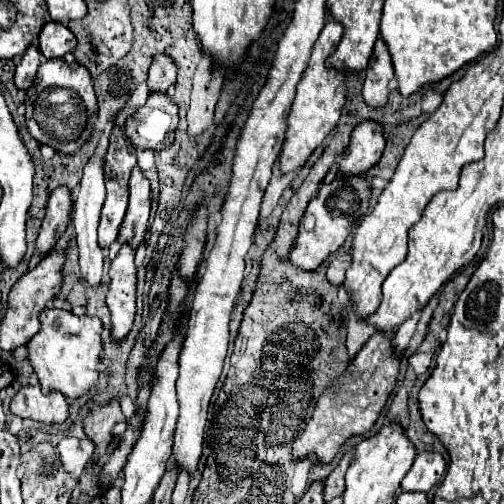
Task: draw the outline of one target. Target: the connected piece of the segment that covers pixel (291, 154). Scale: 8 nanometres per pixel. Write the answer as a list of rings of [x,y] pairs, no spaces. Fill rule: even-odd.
[[[327,23],[319,35],[319,39],[313,45],[313,53],[309,57],[309,65],[301,75],[301,81],[297,83],[297,93],[293,99],[293,105],[289,109],[287,117],[287,131],[285,131],[285,143],[279,155],[279,171],[291,173],[299,167],[303,167],[311,153],[323,143],[323,139],[331,133],[331,129],[337,125],[341,117],[341,109],[345,105],[345,73],[327,69],[325,61],[327,57],[337,49],[337,43],[341,41],[341,25],[339,23]]]

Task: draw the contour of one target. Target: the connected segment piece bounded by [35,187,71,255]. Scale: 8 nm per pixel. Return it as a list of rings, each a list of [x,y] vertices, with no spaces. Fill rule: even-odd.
[[[57,187],[57,191],[53,191],[49,197],[47,215],[35,243],[35,255],[47,255],[53,249],[53,245],[69,225],[69,211],[71,211],[71,191],[67,187]]]

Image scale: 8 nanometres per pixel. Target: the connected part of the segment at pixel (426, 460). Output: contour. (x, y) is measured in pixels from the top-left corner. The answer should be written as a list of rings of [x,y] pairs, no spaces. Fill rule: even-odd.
[[[425,451],[419,453],[407,473],[407,477],[401,481],[401,491],[431,491],[431,487],[441,479],[445,473],[445,459],[439,453]]]

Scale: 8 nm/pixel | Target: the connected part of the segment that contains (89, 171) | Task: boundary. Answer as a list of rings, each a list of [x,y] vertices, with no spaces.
[[[99,145],[93,159],[87,163],[85,175],[79,183],[79,191],[75,191],[75,213],[73,213],[81,279],[85,279],[87,285],[93,289],[99,287],[101,271],[103,271],[103,255],[101,255],[101,247],[97,243],[97,227],[99,227],[99,213],[101,213],[103,201],[105,201],[105,183],[103,183],[103,157],[105,157],[105,153],[107,153],[107,145]]]

